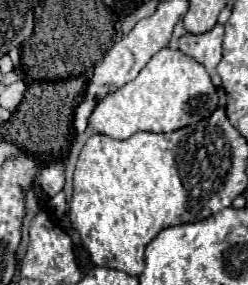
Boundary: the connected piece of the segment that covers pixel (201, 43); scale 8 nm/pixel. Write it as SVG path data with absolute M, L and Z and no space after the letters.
M219 23L203 35L183 35L179 39L179 49L207 69L215 87L223 87L221 77L217 75L217 65L221 61L221 41L223 41L223 25Z

